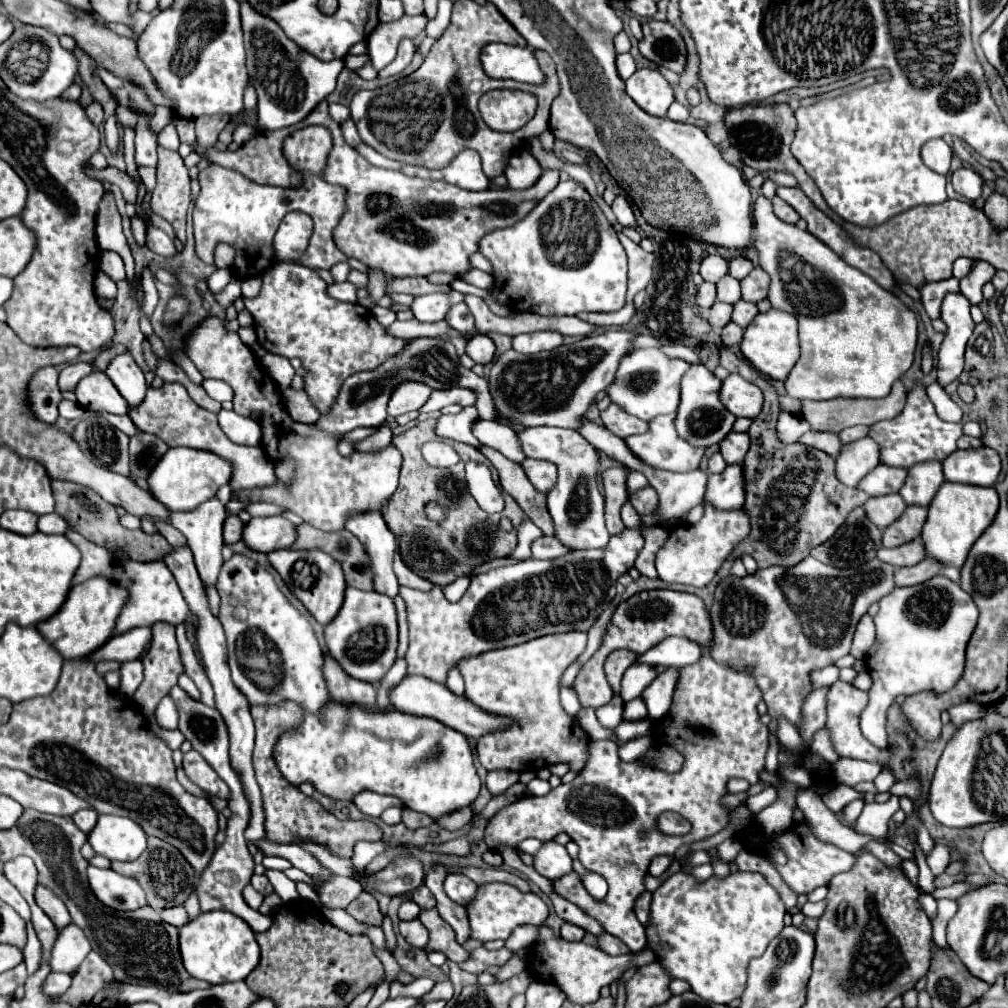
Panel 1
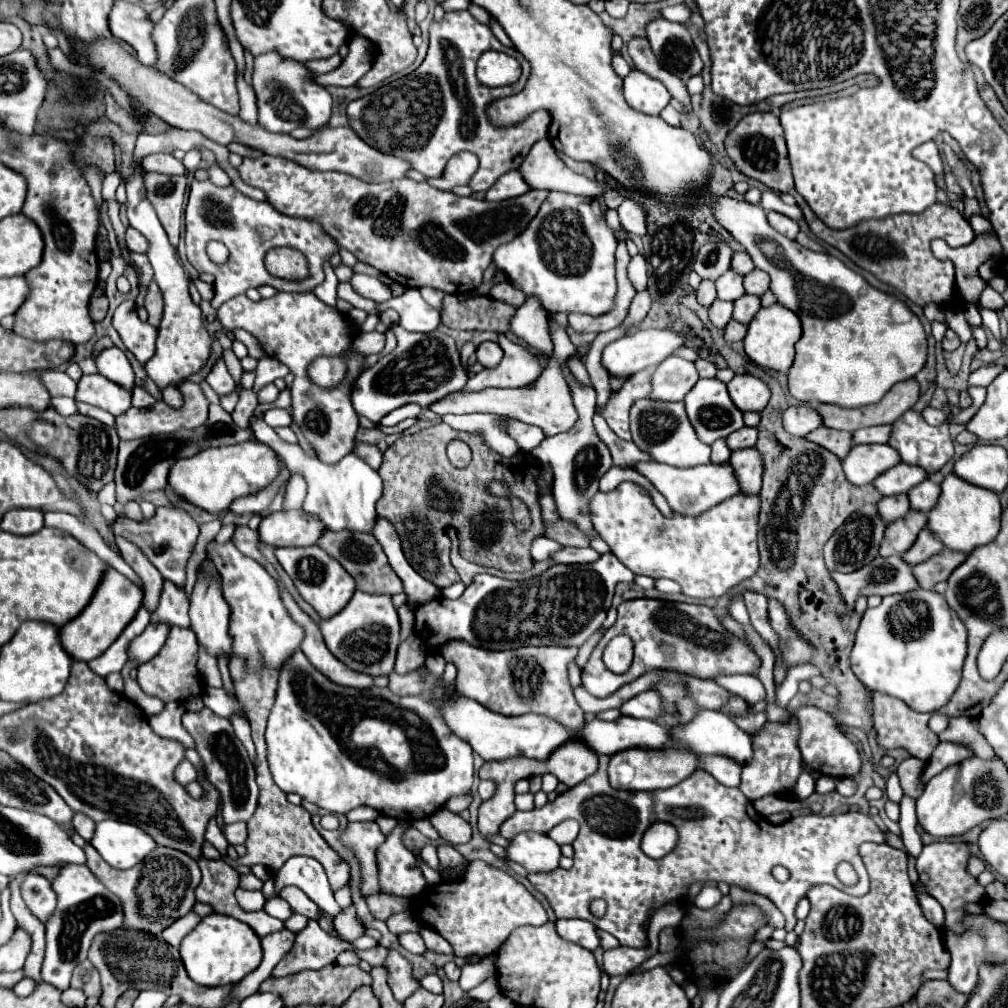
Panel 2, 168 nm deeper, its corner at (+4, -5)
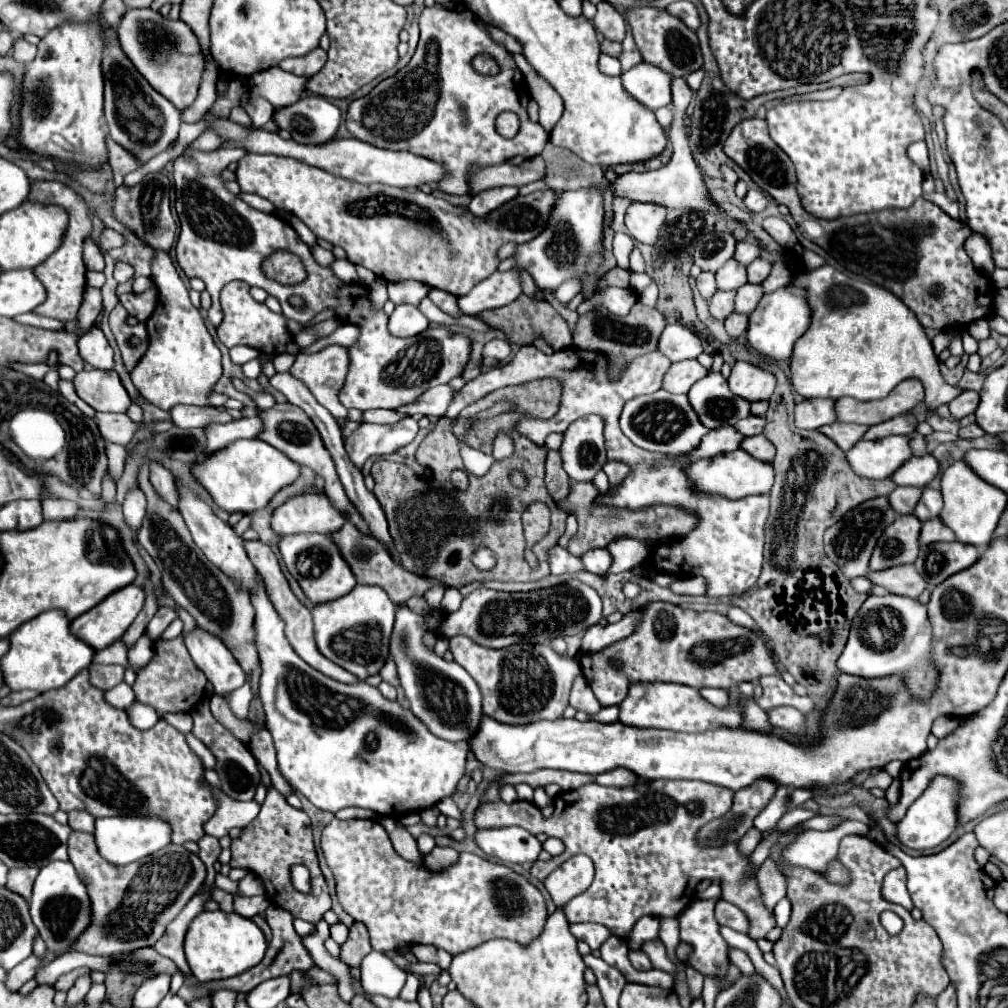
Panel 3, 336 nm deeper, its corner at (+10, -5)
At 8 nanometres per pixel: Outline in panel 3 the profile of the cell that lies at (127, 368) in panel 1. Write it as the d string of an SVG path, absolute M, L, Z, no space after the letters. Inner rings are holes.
M99 327L89 329L81 339L79 339L79 355L83 357L85 363L93 365L95 369L101 371L113 371L113 349L107 343L103 331Z

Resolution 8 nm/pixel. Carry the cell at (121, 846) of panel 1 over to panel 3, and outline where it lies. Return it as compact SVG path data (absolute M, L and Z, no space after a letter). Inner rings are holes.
M99 817L95 819L95 843L111 865L129 865L171 843L171 829L157 817Z

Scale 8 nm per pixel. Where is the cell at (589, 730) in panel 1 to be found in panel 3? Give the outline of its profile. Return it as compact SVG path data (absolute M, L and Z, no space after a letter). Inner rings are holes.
M613 769L609 773L599 773L595 776L595 782L603 787L633 787L641 779L635 773L629 773L629 769Z

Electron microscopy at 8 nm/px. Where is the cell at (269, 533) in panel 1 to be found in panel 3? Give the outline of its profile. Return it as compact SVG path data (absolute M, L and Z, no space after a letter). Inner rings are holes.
M307 493L291 497L287 503L277 507L271 517L271 529L277 535L291 533L333 533L347 519L333 509L323 493Z

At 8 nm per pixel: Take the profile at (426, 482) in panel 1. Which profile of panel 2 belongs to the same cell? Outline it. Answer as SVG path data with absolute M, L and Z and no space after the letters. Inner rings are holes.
M437 423L429 429L421 429L415 435L405 435L383 453L383 463L379 469L379 475L383 479L383 495L377 501L377 515L395 525L403 543L403 553L407 553L407 561L411 561L411 567L439 589L445 589L459 581L459 575L449 561L449 527L457 531L459 547L463 559L467 561L473 561L481 567L515 573L523 573L533 567L533 559L529 555L531 543L533 539L545 535L539 505L539 487L535 479L527 479L521 469L505 465L511 463L499 457L497 451L489 449L479 435L455 431L447 423ZM453 439L465 441L473 451L473 461L465 469L453 467L447 459L445 447ZM491 479L507 481L513 495L525 501L533 519L529 529L515 529L511 503L507 499L497 499L485 491ZM507 555L517 555L519 561L511 563L507 561Z

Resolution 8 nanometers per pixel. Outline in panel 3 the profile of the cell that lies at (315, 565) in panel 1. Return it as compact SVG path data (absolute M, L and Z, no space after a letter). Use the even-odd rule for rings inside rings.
M301 533L301 535L285 535L279 541L281 557L289 569L289 573L297 579L305 595L311 599L313 605L329 603L331 599L339 599L347 595L355 587L355 577L349 569L349 565L339 555L337 547L333 545L329 535L317 535L317 533Z

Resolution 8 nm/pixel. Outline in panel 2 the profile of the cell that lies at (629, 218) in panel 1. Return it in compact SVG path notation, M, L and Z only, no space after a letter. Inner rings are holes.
M625 199L617 213L625 231L641 237L647 233L647 209L637 199Z

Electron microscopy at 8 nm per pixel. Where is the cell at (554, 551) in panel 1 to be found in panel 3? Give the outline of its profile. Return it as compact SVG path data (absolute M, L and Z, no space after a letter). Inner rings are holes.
M591 549L589 553L581 555L581 561L587 571L597 573L597 575L605 575L611 565L611 555L607 553L607 549Z

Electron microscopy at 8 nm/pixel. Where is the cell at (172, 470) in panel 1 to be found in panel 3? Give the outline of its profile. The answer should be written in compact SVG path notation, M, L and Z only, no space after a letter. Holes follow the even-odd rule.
M241 439L233 441L233 445L227 445L225 449L219 449L217 453L207 455L203 461L193 463L191 473L221 509L229 513L251 513L265 507L281 487L293 483L299 475L299 465L261 439Z

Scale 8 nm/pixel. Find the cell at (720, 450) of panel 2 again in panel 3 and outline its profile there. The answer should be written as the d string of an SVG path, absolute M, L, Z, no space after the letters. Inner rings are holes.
M735 427L713 429L701 439L701 443L697 447L697 461L705 459L705 457L715 457L717 453L729 453L739 447L741 439L743 439L743 435L739 435L735 431Z

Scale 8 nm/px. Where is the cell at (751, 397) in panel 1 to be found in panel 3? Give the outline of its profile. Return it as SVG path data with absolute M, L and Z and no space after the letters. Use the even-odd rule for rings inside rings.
M737 361L729 377L729 389L749 403L767 401L775 389L775 375L751 363Z

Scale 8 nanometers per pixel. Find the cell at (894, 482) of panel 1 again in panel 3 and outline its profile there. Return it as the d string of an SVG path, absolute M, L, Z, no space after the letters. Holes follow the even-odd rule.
M927 455L927 457L911 457L905 461L897 473L893 473L893 483L899 487L925 487L935 475L937 475L937 461Z

